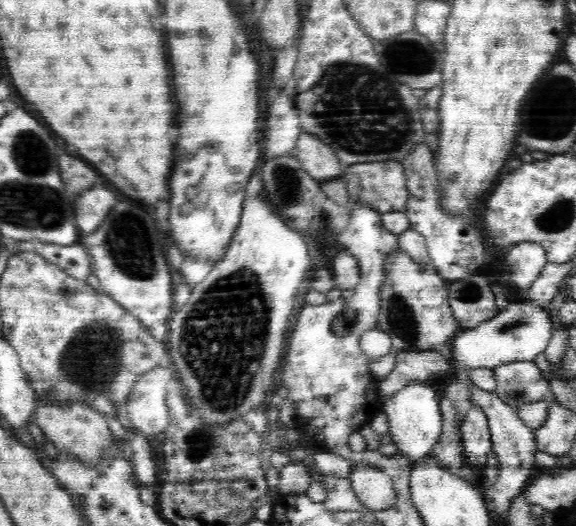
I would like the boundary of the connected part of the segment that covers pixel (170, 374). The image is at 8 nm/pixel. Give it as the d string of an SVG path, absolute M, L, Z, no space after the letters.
M160 366L139 376L131 388L125 409L133 426L151 438L168 426L168 383L174 378L174 370Z

